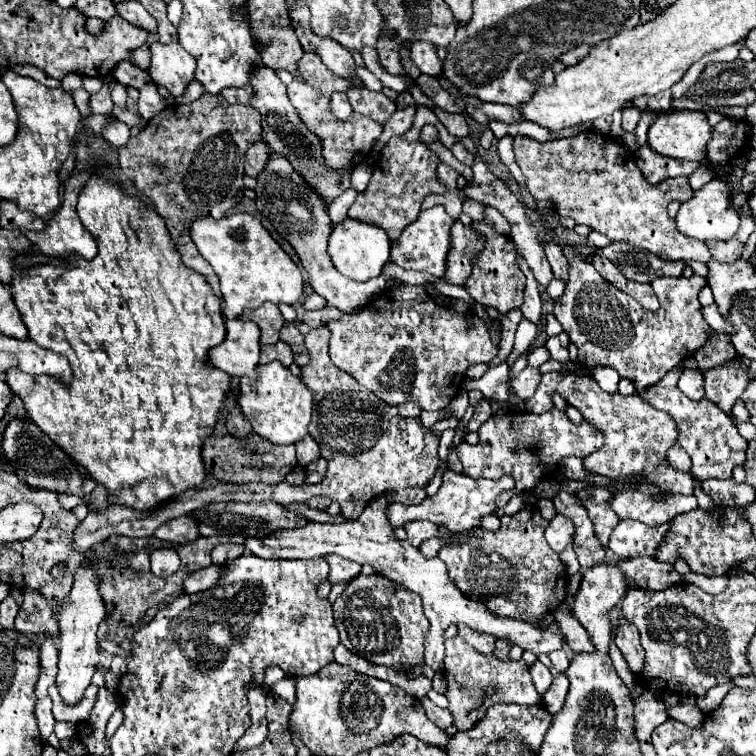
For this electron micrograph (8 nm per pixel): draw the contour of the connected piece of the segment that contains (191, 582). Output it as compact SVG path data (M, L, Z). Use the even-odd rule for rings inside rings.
M210 565L206 569L200 569L192 575L188 575L184 581L184 591L186 593L198 593L198 591L206 591L206 589L214 587L218 583L220 571L222 571L220 565Z

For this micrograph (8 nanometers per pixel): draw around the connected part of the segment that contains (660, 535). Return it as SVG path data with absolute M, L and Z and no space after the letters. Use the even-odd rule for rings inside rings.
M620 521L610 537L610 549L620 559L656 557L660 543L670 531L670 521L658 527L648 527L638 521Z

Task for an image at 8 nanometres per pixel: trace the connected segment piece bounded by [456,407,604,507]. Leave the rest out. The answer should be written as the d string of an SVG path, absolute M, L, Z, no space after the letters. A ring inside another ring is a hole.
M552 407L548 413L536 415L520 409L510 409L504 415L492 415L482 427L478 429L480 441L476 445L460 443L456 447L458 459L464 465L464 473L472 479L500 479L502 475L512 475L516 485L510 491L502 491L496 499L498 507L504 507L514 493L520 493L522 489L536 487L546 473L558 473L560 459L564 457L580 457L584 459L592 451L598 451L602 447L604 435L592 427L586 419L582 419L580 425L574 425L568 415L556 407Z

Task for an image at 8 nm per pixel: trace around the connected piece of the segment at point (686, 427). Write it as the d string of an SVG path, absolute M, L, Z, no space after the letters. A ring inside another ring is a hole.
M682 365L668 371L668 375L664 375L664 379L660 379L656 385L648 387L648 391L644 391L644 395L638 393L638 397L642 401L646 401L648 405L666 411L674 419L676 429L678 429L676 445L682 447L684 451L688 451L688 455L692 459L690 473L696 479L704 481L714 478L718 474L717 471L725 471L725 480L731 479L734 467L744 463L744 451L746 451L748 441L738 433L732 415L726 411L720 411L720 407L716 407L716 403L712 403L708 399L692 401L686 395L682 395L676 389L680 373L682 373Z

